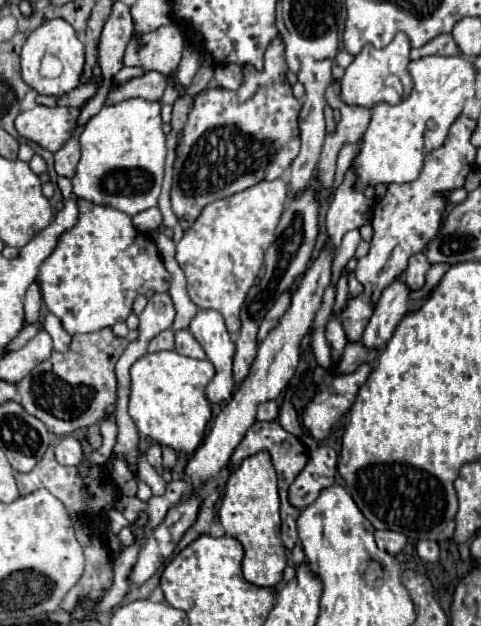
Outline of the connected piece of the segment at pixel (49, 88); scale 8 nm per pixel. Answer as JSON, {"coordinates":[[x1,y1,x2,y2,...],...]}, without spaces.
{"coordinates":[[51,19,37,27,25,41,21,51,23,81,39,95,65,95,81,81,85,65,85,45,77,39,75,29,65,19]]}

